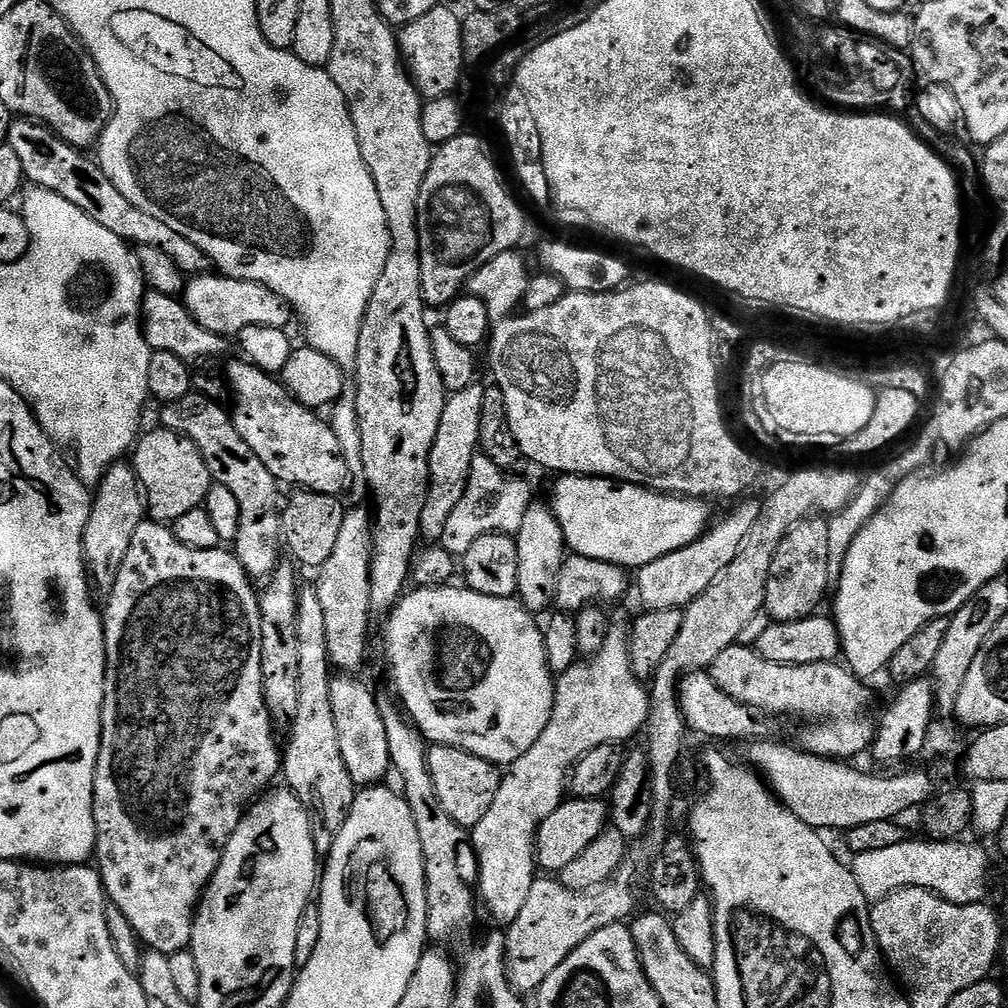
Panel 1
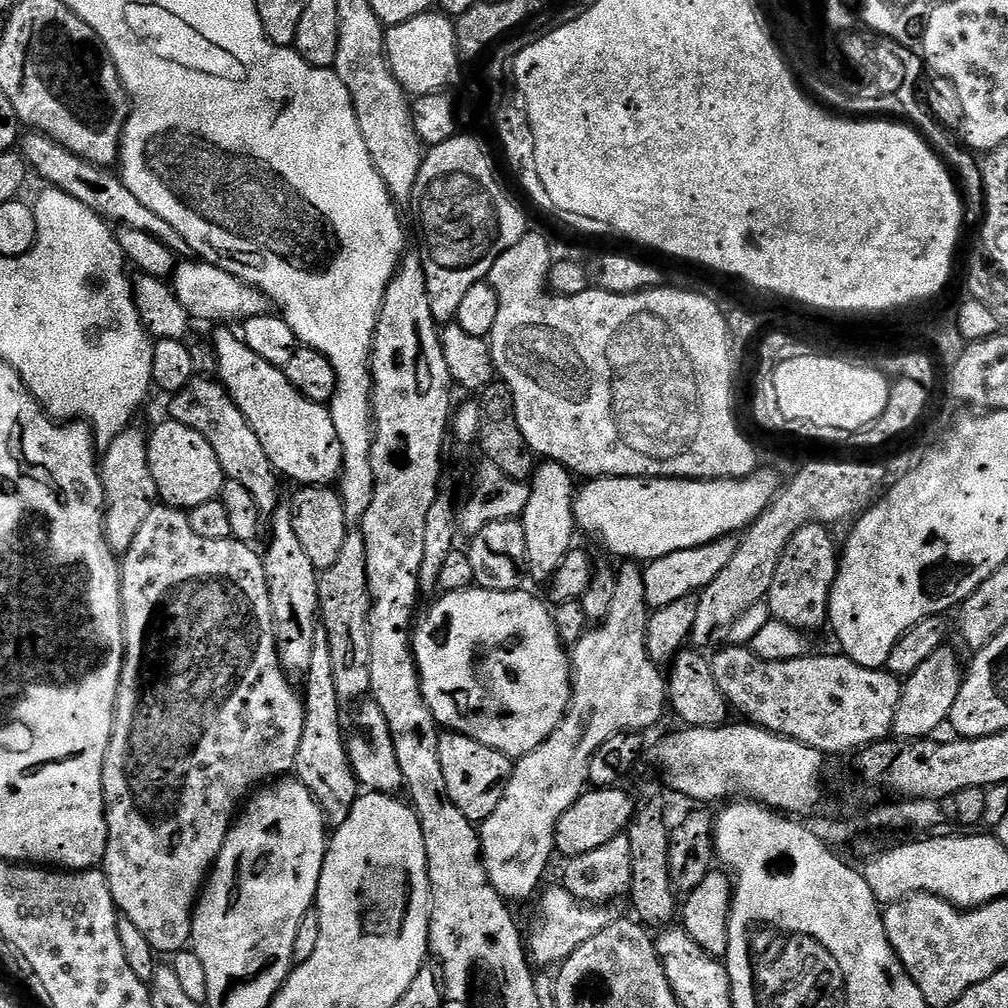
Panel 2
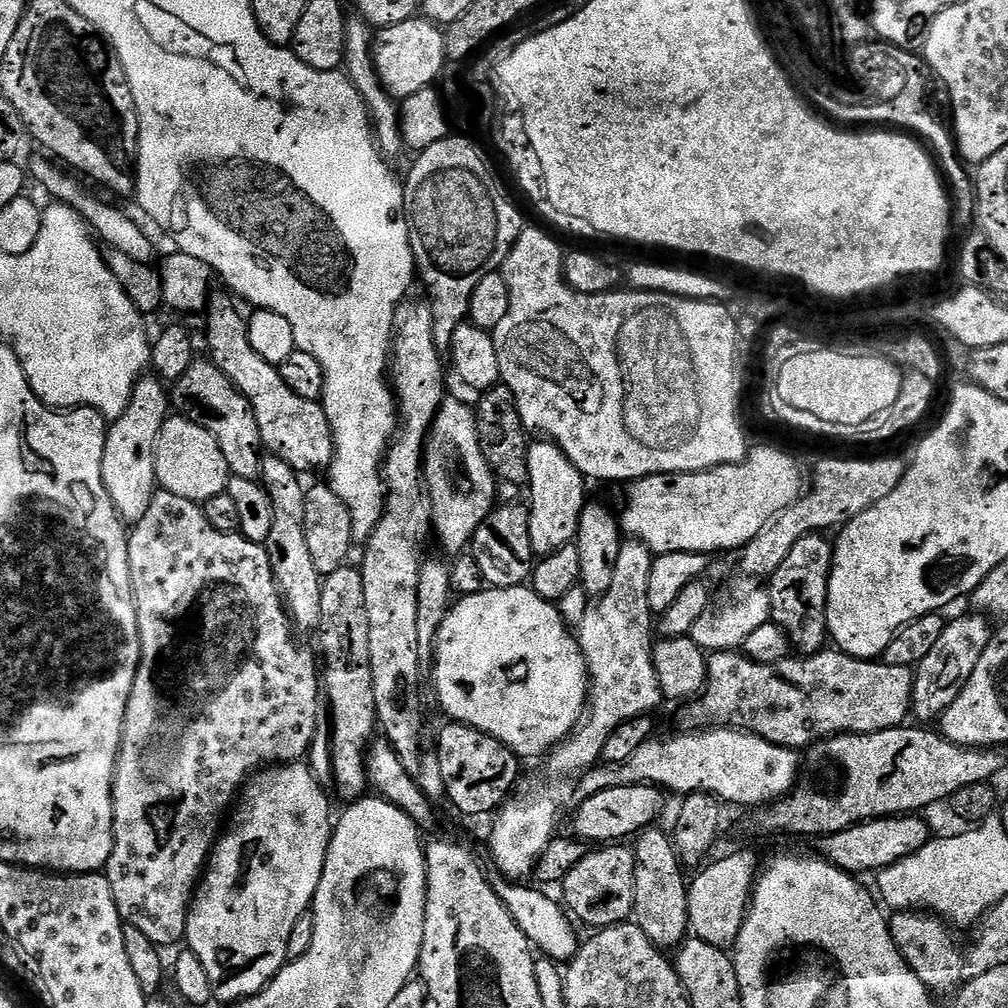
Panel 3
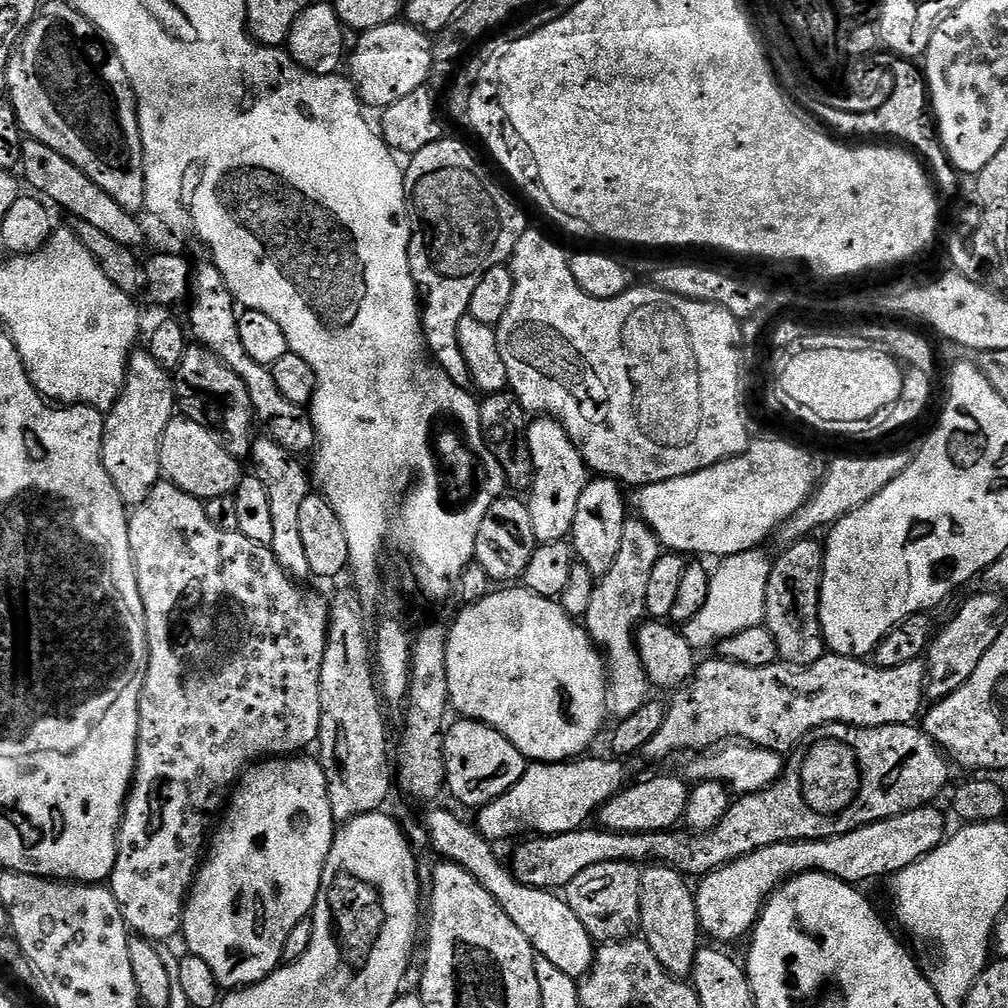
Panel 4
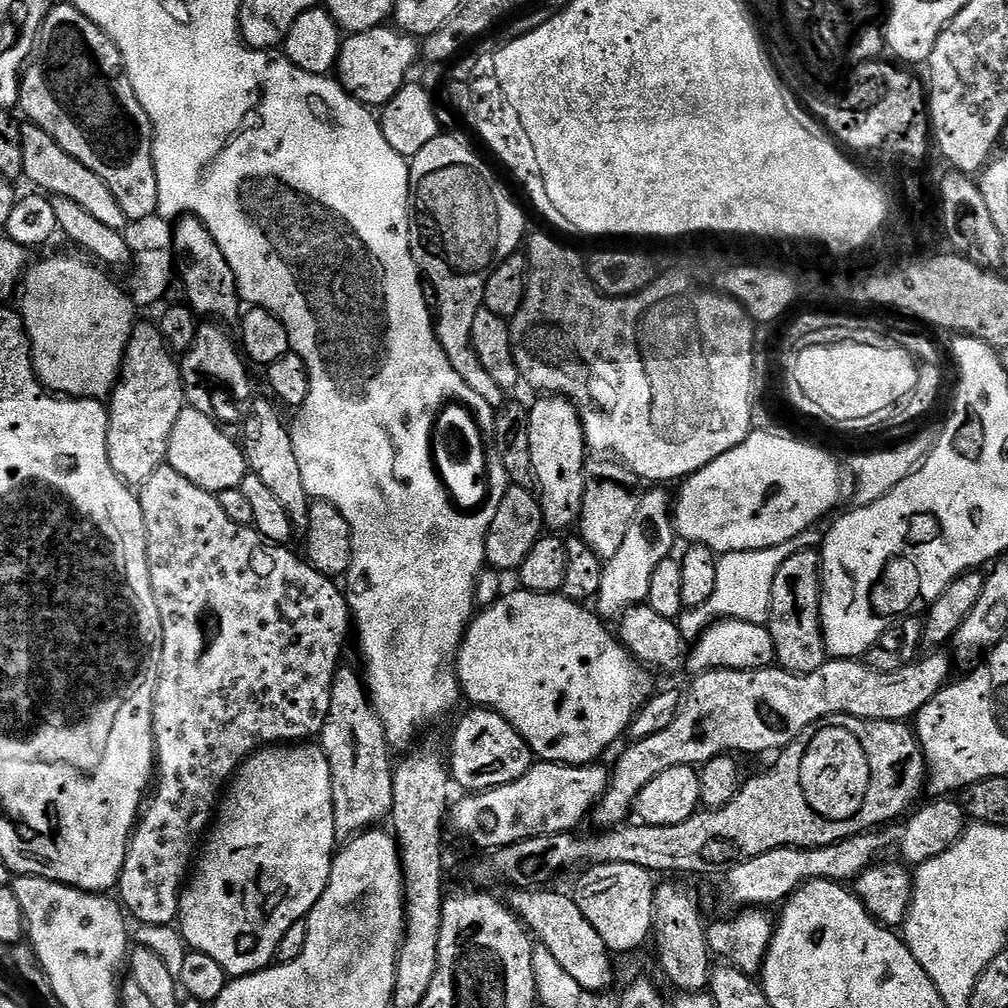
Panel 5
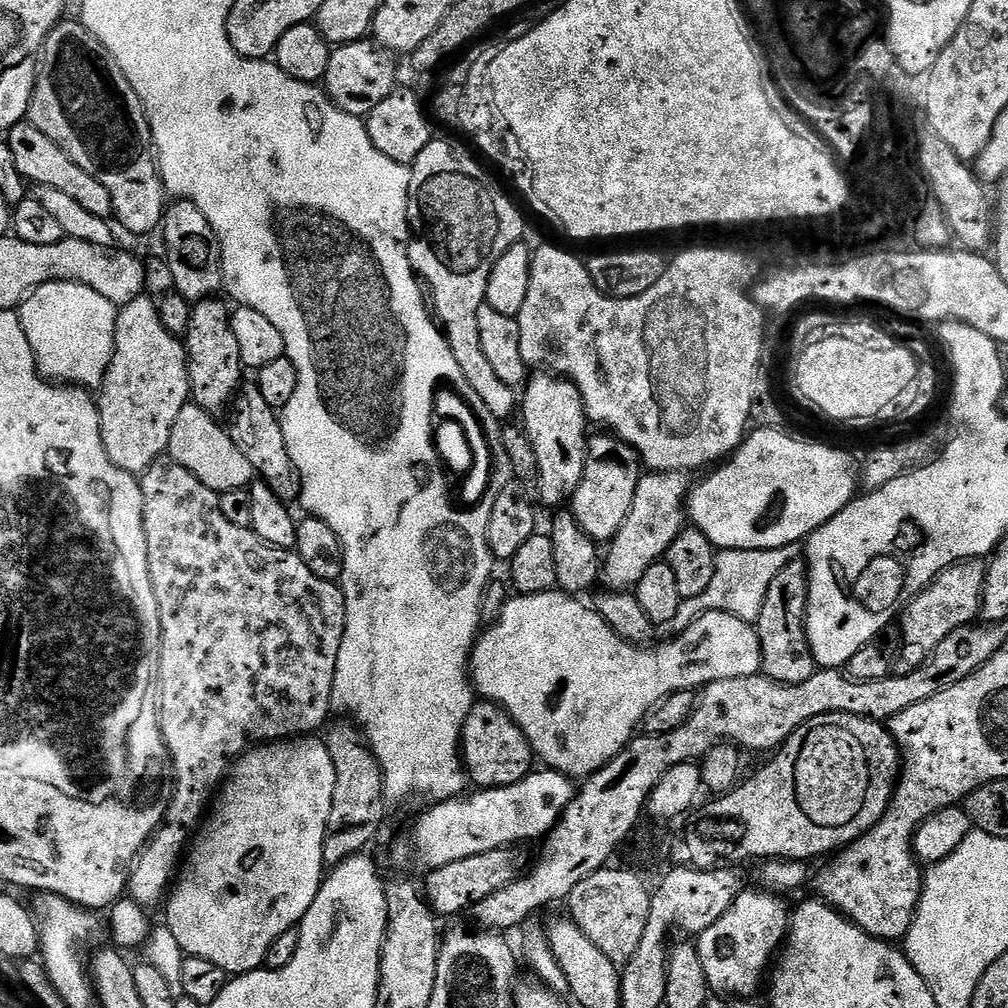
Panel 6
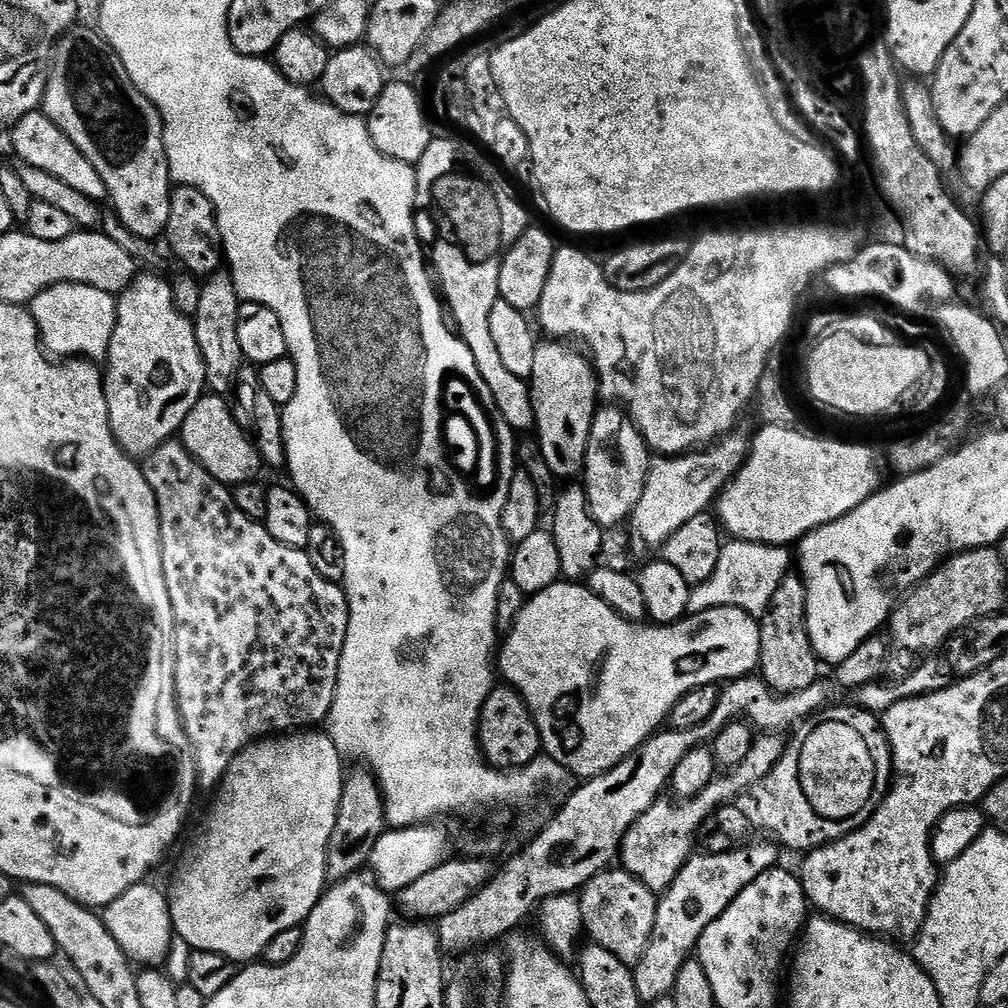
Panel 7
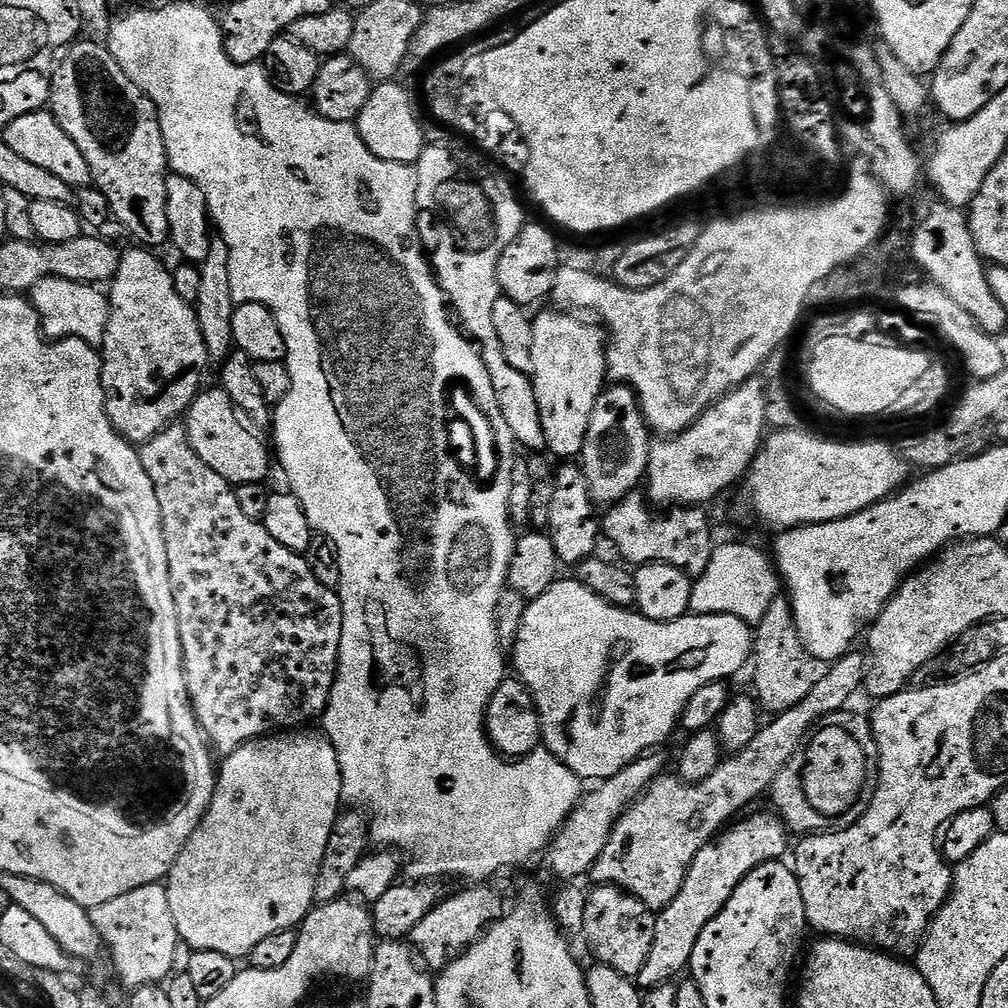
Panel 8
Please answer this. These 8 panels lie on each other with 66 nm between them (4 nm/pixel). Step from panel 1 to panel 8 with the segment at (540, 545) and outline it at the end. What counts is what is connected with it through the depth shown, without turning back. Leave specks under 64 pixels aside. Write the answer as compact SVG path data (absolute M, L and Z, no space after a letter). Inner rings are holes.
M555 311L535 313L534 370L530 375L542 414L542 430L546 430L547 451L553 457L576 458L584 450L594 402L598 402L608 380L606 332L599 323L583 324L576 317L579 315Z

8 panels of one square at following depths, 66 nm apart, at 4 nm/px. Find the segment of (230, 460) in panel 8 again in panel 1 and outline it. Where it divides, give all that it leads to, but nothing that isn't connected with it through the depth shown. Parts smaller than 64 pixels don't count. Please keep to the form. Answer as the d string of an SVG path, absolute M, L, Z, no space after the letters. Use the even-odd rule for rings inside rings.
M163 426L147 432L134 445L136 477L140 480L151 515L160 522L175 522L186 514L186 510L199 508L207 501L208 490L214 483L214 473L204 461L199 446L187 436Z

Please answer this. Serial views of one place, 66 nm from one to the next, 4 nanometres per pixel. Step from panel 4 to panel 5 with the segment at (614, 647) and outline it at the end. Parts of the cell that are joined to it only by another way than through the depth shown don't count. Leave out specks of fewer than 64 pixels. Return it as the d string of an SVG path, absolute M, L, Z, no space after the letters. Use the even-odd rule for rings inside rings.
M663 487L649 488L652 489L645 496L639 497L636 513L630 522L630 530L626 530L626 538L622 541L622 546L618 546L618 554L603 561L602 586L594 601L595 611L601 617L616 618L635 604L645 603L650 594L650 578L654 570L658 570L658 562L669 559L673 555L672 547L678 544L670 511L670 496L660 489Z

